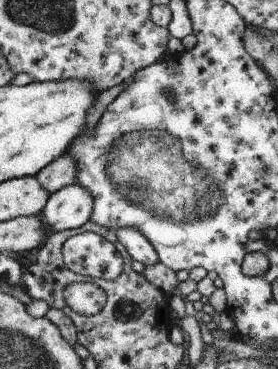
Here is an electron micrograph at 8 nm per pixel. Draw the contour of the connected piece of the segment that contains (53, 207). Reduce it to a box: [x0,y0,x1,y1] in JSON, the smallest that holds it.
[40,183,93,234]

